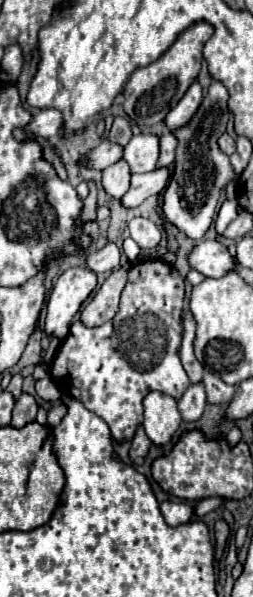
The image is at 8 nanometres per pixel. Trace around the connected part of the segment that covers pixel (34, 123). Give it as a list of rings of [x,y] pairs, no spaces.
[[[58,110],[34,112],[32,120],[22,128],[32,138],[54,138],[62,128],[62,114]]]

